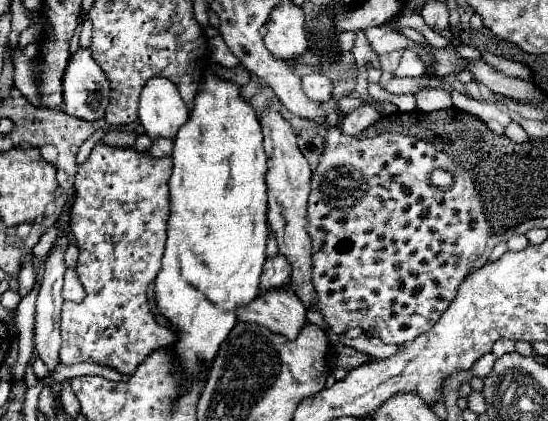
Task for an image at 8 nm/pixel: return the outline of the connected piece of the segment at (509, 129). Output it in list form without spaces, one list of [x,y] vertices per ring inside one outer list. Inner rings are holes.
[[[511,121],[507,127],[505,127],[505,135],[511,139],[511,141],[527,141],[527,133],[523,131],[523,127],[515,121]]]

